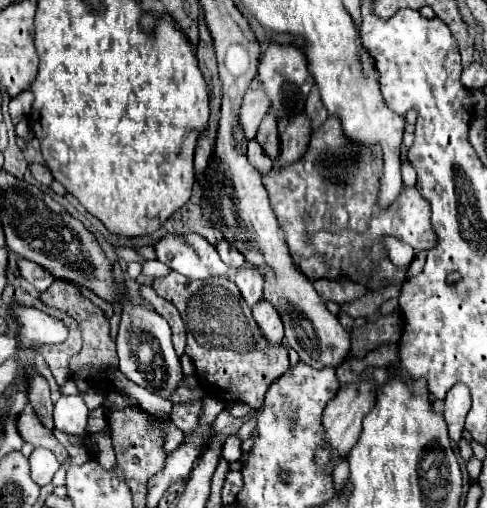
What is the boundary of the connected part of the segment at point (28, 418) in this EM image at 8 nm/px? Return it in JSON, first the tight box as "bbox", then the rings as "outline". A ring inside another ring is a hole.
{"bbox":[18,406,68,464],"outline":[[[26,406],[24,412],[22,412],[22,418],[18,418],[18,430],[20,430],[20,436],[26,442],[34,444],[36,448],[38,446],[44,446],[44,448],[52,450],[56,454],[56,458],[58,458],[60,464],[64,464],[64,460],[68,458],[64,446],[56,440],[56,436],[48,428],[44,428],[40,424],[40,420],[38,420],[36,412],[32,410],[32,406]]]}

